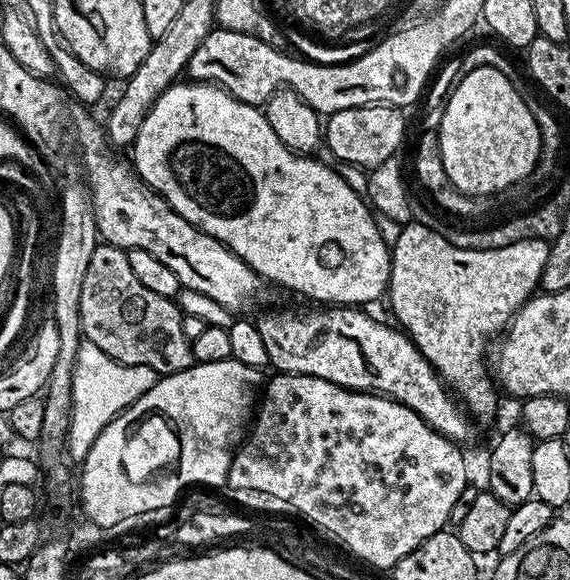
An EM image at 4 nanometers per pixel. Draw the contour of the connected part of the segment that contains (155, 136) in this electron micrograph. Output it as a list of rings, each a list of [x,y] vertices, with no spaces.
[[[183,84],[170,85],[141,123],[133,142],[133,168],[139,180],[164,197],[181,219],[228,245],[268,282],[276,281],[295,293],[304,293],[315,300],[312,302],[334,303],[339,307],[363,307],[366,301],[384,296],[389,280],[385,268],[389,246],[374,228],[350,229],[350,225],[370,226],[373,221],[368,206],[359,205],[356,186],[336,173],[330,164],[287,149],[284,138],[275,134],[262,108],[241,103],[218,85]]]

